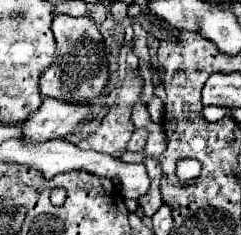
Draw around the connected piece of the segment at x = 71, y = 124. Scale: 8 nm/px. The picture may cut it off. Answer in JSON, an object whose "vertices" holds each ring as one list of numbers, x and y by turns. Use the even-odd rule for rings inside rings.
{"vertices":[[43,98,41,108,21,124,21,140,39,144,71,134,91,114,89,104,67,104,53,98]]}

